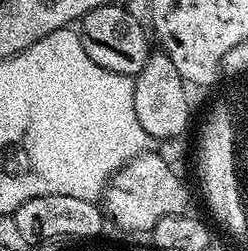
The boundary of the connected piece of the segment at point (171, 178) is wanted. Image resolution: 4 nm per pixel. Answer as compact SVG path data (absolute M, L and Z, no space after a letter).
M157 153L138 155L130 163L120 167L105 184L104 214L112 222L114 219L125 231L148 232L163 217L183 215L190 210L189 191L183 184L183 179L171 173Z

